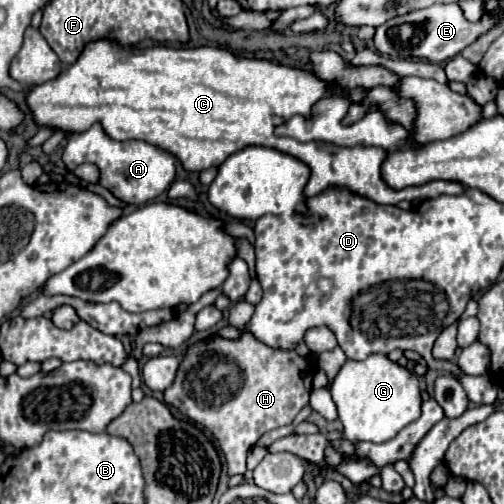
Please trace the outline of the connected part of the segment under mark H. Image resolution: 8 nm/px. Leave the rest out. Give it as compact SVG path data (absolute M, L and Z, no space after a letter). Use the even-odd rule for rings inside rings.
M244 334L238 340L224 340L216 338L210 344L196 342L188 348L186 356L182 358L178 376L174 384L164 392L168 404L178 408L182 414L192 418L196 424L212 430L220 448L228 462L228 474L244 474L246 472L246 456L256 446L256 442L270 430L290 424L296 414L308 406L312 386L306 386L304 378L314 374L314 364L308 358L298 356L294 350L278 350L262 344L252 334Z

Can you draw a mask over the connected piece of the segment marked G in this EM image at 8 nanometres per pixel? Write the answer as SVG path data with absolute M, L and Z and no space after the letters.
M370 354L366 360L348 360L332 382L332 400L350 442L388 442L420 414L422 398L414 372L390 362L386 354Z

